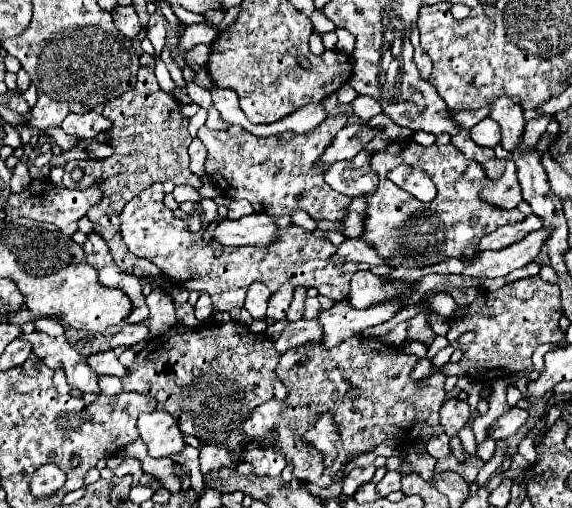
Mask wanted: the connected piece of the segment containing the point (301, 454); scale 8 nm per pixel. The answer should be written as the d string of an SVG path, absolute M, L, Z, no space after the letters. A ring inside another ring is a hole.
M352 336L346 338L340 346L336 346L334 350L320 350L320 346L316 346L314 342L306 342L302 346L294 346L288 352L284 352L280 356L280 364L276 366L276 376L282 378L282 384L288 386L288 396L286 400L268 400L260 406L256 406L250 412L250 418L246 418L236 430L228 432L228 438L220 440L220 442L212 442L206 440L200 446L200 472L204 478L204 490L208 490L208 480L214 482L216 492L222 492L222 480L216 476L220 472L220 468L230 468L236 470L238 464L242 464L242 452L250 446L256 444L260 448L268 448L272 446L276 452L280 452L286 460L290 460L294 464L294 476L300 482L310 482L316 484L320 488L328 488L330 484L334 484L334 476L342 470L344 462L348 458L352 458L358 452L372 452L380 442L384 440L394 440L396 444L400 444L398 448L402 452L406 452L408 446L412 446L412 442L420 442L426 436L440 436L444 432L444 428L440 426L439 409L443 404L446 396L444 383L446 376L438 372L422 378L422 386L410 376L414 366L418 362L418 356L414 354L404 354L394 350L394 346L384 344L378 338L364 338L364 336ZM322 414L330 414L334 416L336 426L340 428L338 434L338 442L336 442L336 450L338 456L334 458L332 466L324 464L324 454L320 454L320 450L308 446L304 442L304 432L310 430L312 424L318 422L318 418Z

